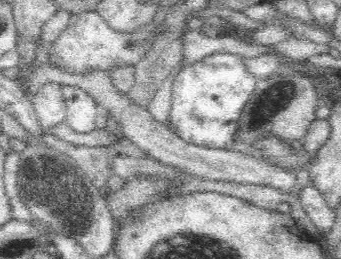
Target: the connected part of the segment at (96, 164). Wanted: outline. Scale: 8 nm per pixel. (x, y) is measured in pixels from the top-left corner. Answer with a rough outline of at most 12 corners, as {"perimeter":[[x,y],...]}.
{"perimeter":[[44,135],[54,149],[78,163],[90,181],[108,191],[108,161],[118,155],[146,157],[122,137],[112,147],[74,147]]}

